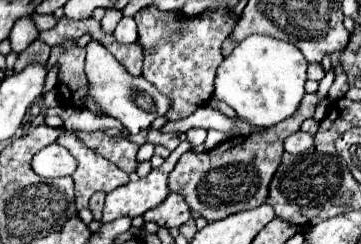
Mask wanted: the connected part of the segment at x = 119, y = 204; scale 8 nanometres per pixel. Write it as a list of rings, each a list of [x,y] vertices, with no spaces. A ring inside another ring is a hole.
[[[187,140],[181,142],[165,158],[165,162],[159,168],[153,168],[145,178],[139,178],[137,182],[129,182],[129,184],[119,186],[113,192],[109,192],[105,198],[105,208],[103,208],[103,222],[111,222],[121,216],[135,218],[135,216],[145,214],[149,208],[159,206],[171,192],[167,188],[171,170],[175,168],[181,154],[185,154],[189,148],[191,146]]]

